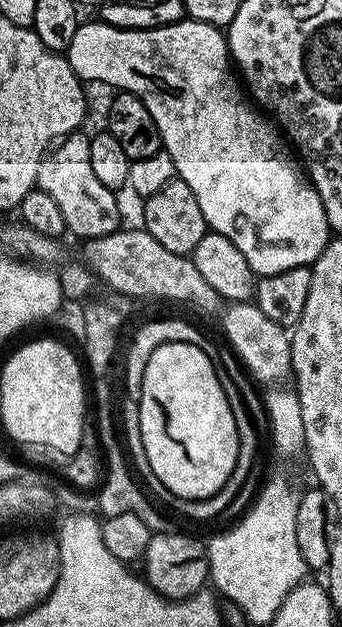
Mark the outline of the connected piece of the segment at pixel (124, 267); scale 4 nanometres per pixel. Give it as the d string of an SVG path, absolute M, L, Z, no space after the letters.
M121 229L101 239L89 239L83 244L84 259L89 271L97 280L105 283L117 295L126 295L133 301L139 299L169 299L172 303L193 303L200 311L217 314L224 300L216 289L210 289L206 277L198 273L191 258L178 253L170 253L163 245L158 245L154 237L143 229L127 231Z

